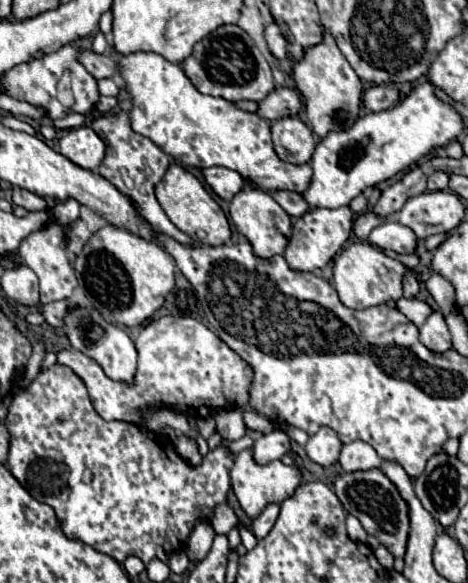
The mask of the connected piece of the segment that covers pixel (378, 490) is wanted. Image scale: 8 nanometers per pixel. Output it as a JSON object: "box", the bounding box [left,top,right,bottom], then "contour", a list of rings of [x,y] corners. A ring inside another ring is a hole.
{"box":[334,470,410,558],"contour":[[[366,470],[366,472],[352,472],[352,474],[340,474],[334,480],[336,496],[340,498],[344,510],[348,514],[354,514],[364,530],[372,534],[382,546],[386,546],[394,558],[402,558],[406,552],[408,542],[408,530],[410,530],[410,518],[408,518],[408,504],[400,496],[398,488],[390,482],[390,478],[382,470]]]}

